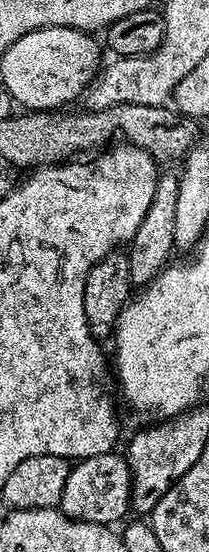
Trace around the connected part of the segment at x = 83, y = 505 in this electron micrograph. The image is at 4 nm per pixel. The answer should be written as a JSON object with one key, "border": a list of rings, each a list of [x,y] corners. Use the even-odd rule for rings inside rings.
{"border":[[[114,452],[103,456],[83,458],[70,469],[59,505],[61,513],[80,522],[94,522],[100,526],[117,524],[113,523],[117,521],[120,523],[126,517],[124,514],[130,513],[129,464],[122,455],[120,458],[119,454]]]}

